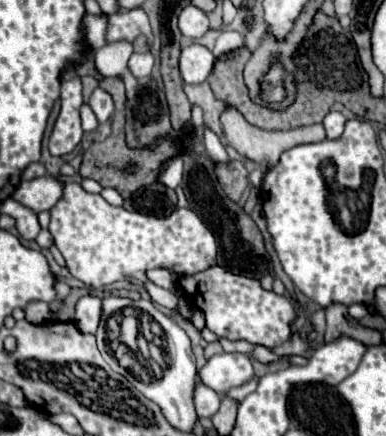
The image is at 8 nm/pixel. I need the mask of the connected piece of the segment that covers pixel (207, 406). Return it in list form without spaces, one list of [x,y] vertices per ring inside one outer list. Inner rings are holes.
[[[197,382],[193,402],[195,402],[195,410],[197,410],[199,418],[211,418],[219,410],[221,398],[219,398],[219,394],[215,390],[211,390],[205,384]]]

